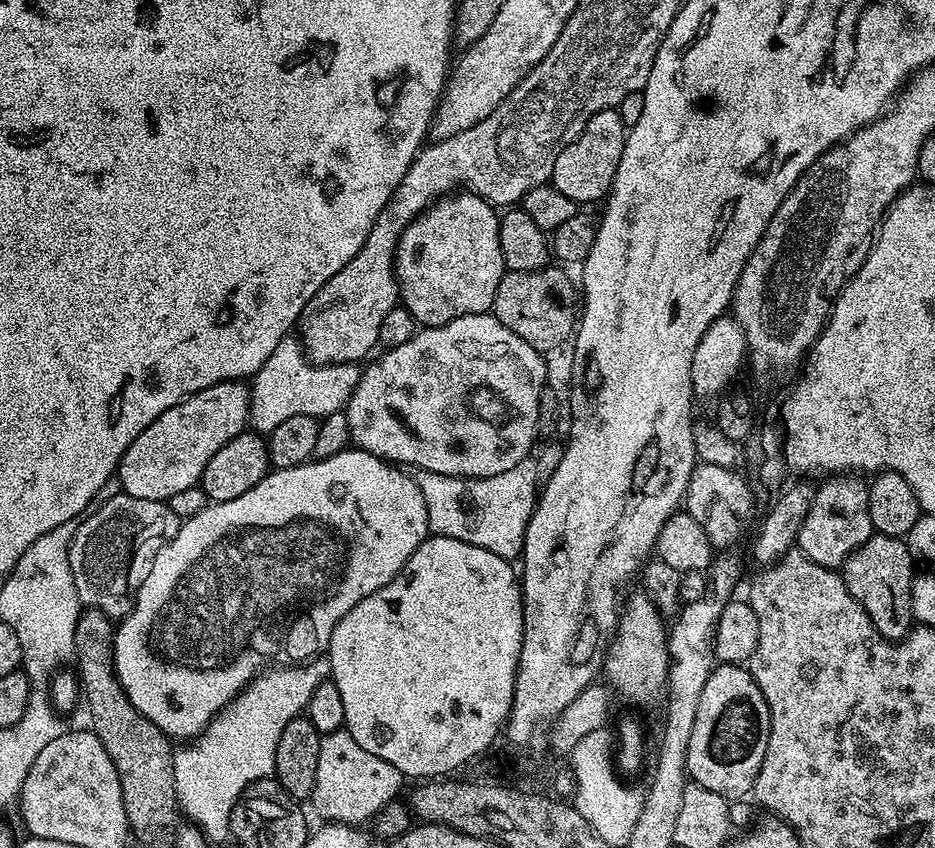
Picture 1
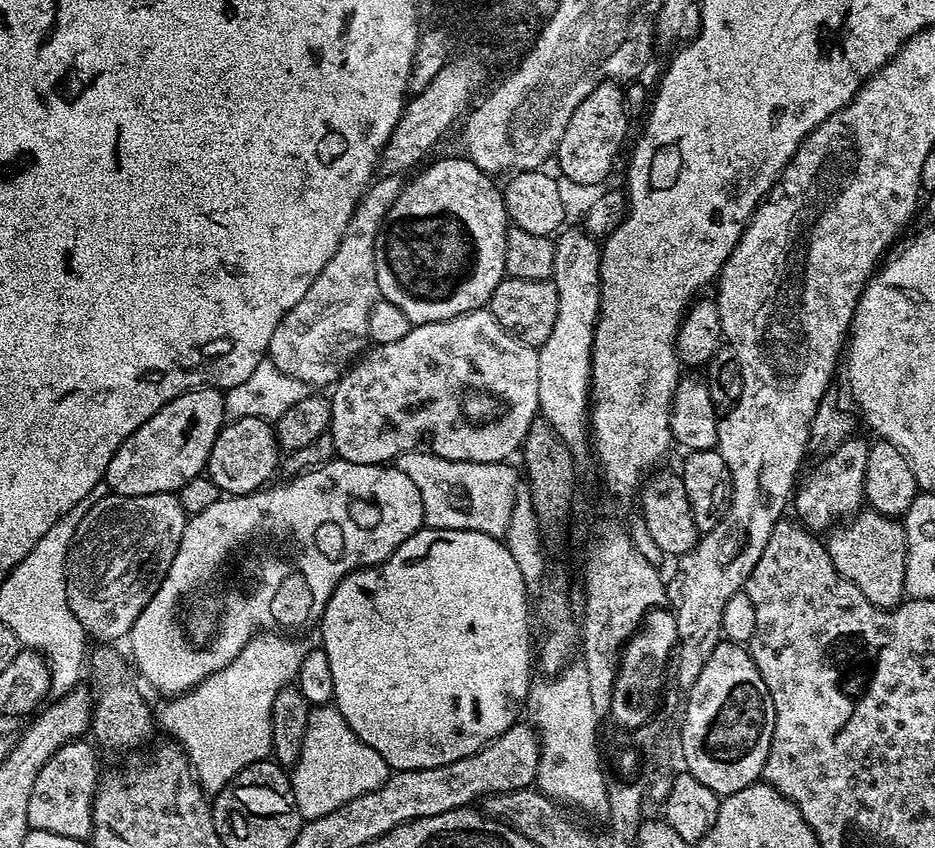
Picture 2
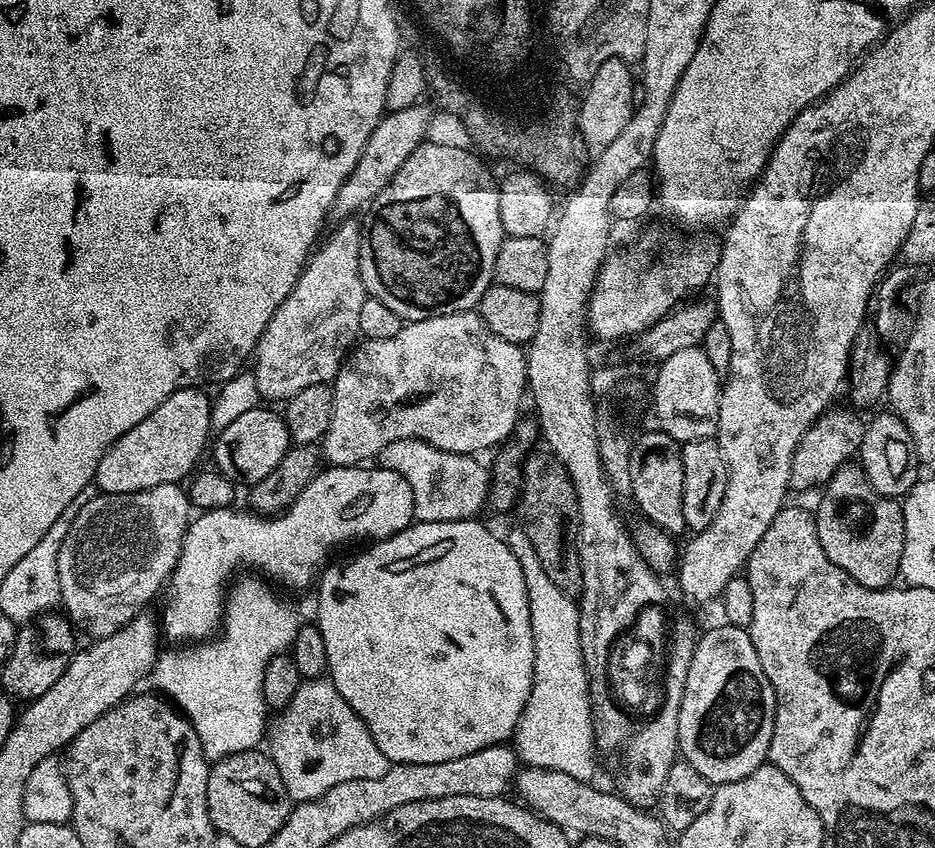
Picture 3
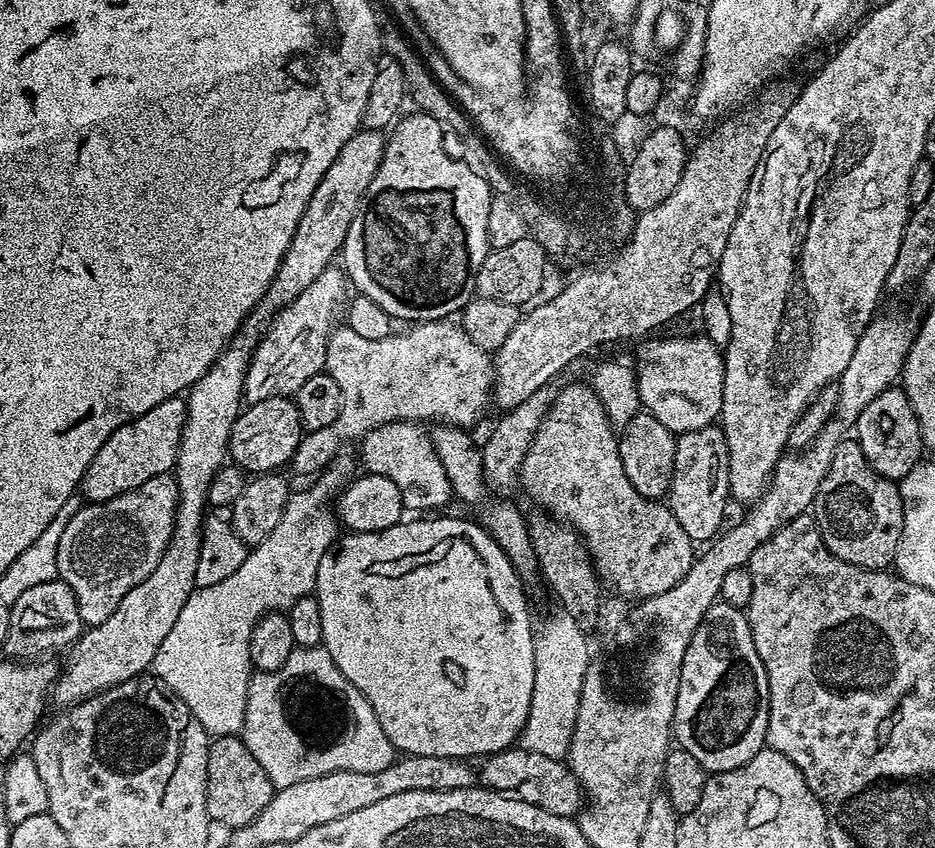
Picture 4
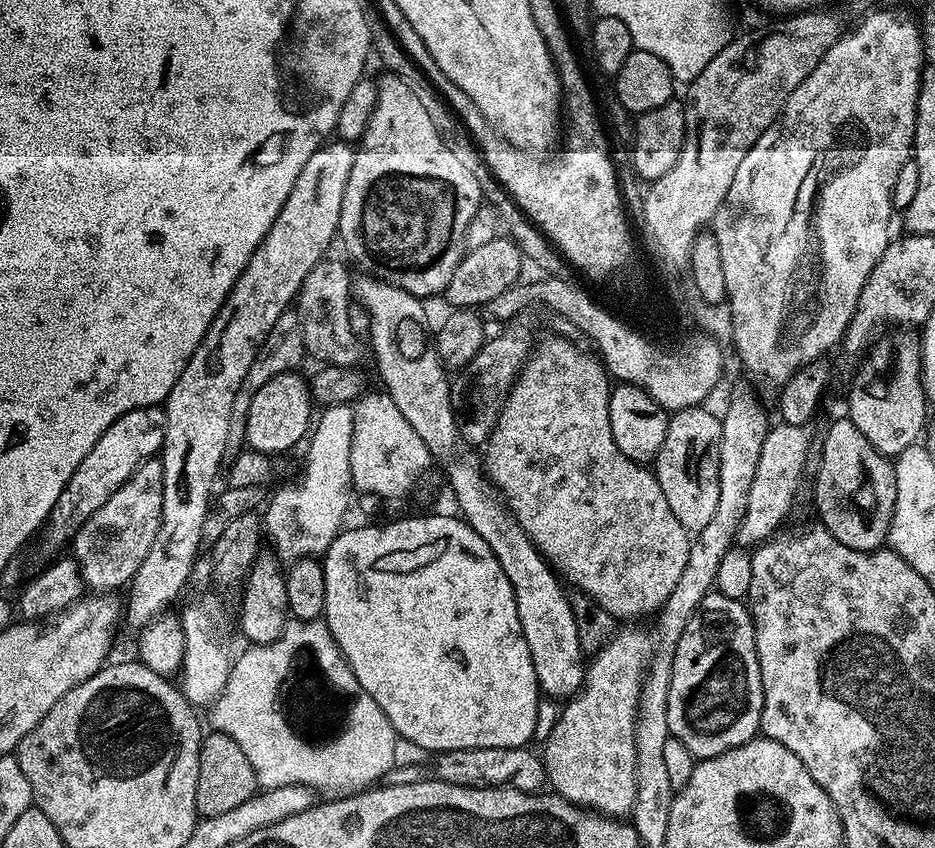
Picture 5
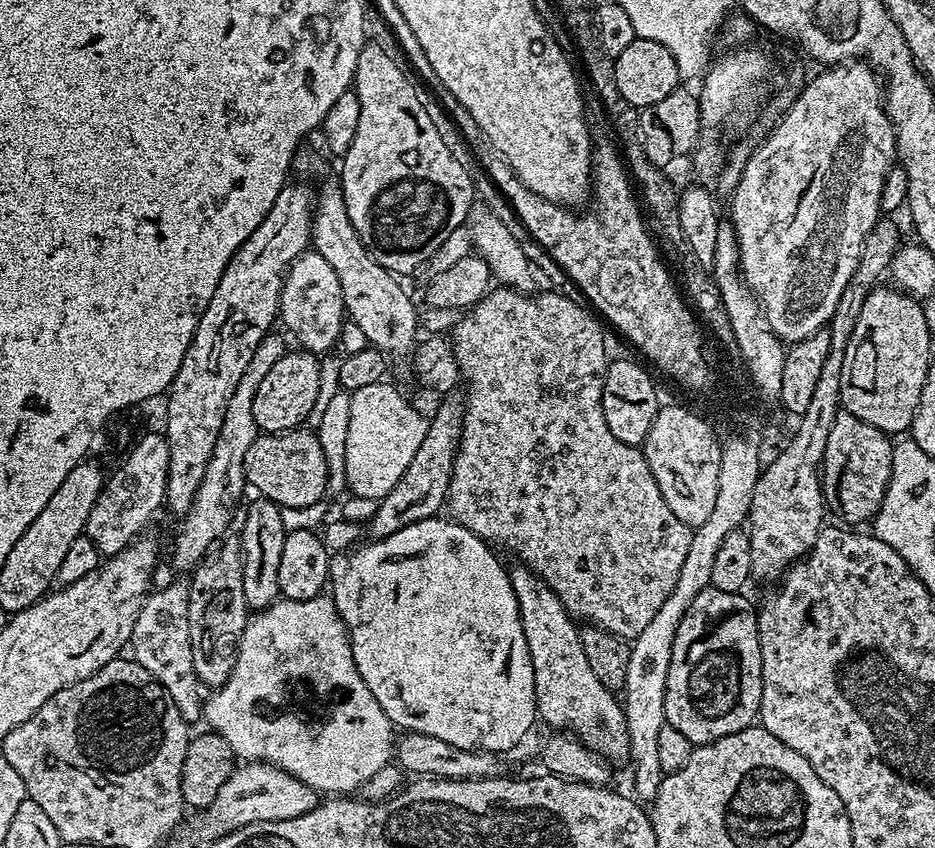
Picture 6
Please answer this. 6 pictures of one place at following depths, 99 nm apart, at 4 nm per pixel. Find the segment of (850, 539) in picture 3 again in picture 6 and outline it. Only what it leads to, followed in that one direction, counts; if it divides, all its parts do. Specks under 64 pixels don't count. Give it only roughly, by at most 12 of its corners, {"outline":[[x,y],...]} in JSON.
{"outline":[[841,411],[826,438],[824,502],[875,521],[892,473],[889,433]]}

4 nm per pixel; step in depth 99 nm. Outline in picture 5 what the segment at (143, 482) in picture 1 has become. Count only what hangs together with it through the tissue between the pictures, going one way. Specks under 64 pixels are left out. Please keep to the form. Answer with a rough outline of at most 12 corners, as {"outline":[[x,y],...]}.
{"outline":[[155,404],[113,422],[70,474],[42,529],[67,549],[144,461],[163,449]]}

